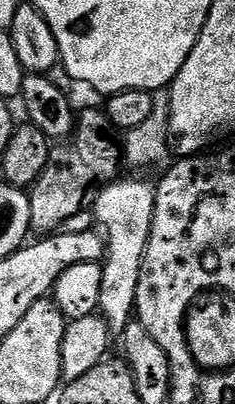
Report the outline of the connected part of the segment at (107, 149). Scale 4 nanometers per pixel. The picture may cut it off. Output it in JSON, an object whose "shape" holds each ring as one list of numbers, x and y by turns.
{"shape":[[102,108,87,109,84,113,82,110,78,114,69,140,52,148,45,171,30,186,32,234,51,235,62,230,73,215,84,212,94,202,106,185,120,180,119,161,121,165,125,157,120,141,120,134]]}

